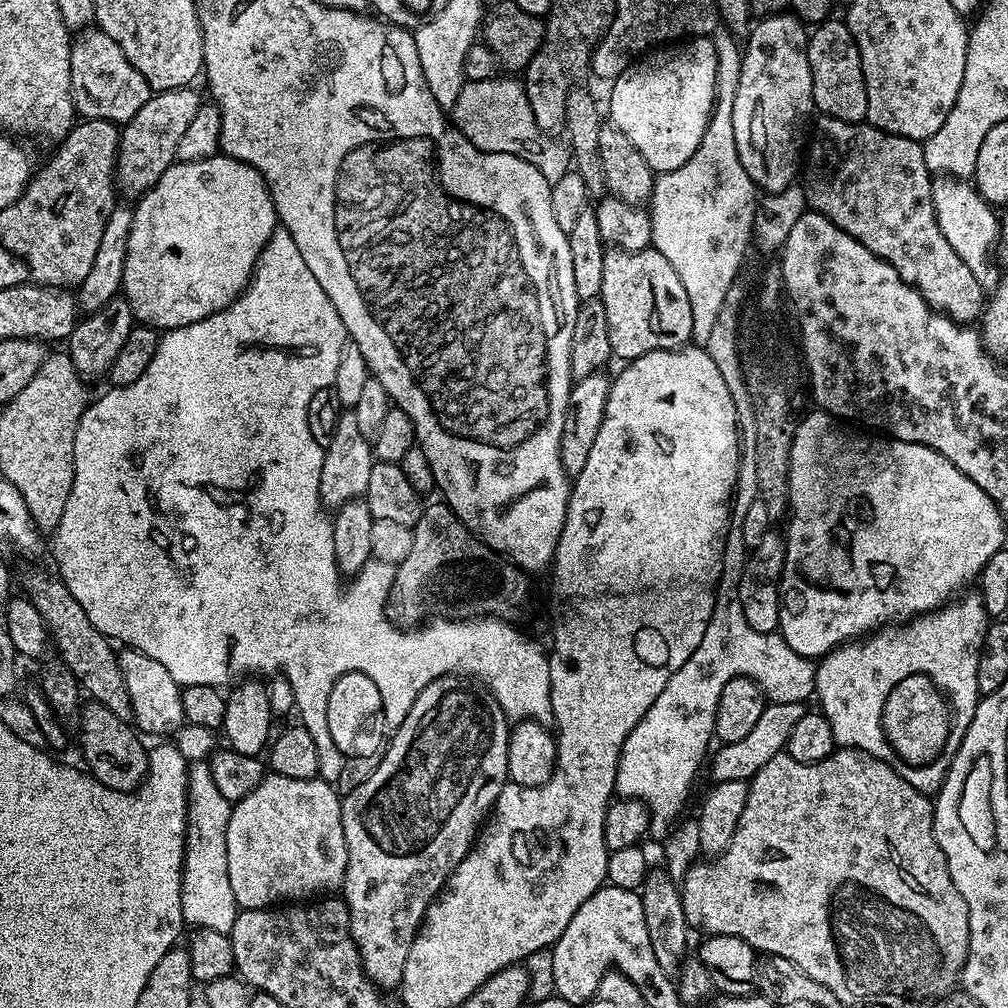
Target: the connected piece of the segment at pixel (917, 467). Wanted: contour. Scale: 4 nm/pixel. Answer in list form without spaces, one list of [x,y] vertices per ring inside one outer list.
[[[812,410],[812,413],[807,416],[808,413],[796,425],[788,463],[786,491],[790,515],[787,517],[787,520],[789,519],[788,532],[786,531],[784,545],[784,573],[780,575],[780,627],[778,631],[790,646],[790,650],[809,658],[823,658],[832,649],[839,648],[841,644],[853,638],[860,638],[871,633],[877,626],[888,626],[901,618],[915,618],[949,603],[961,591],[959,588],[967,580],[975,581],[986,566],[986,562],[994,558],[994,554],[1005,547],[1006,518],[998,510],[996,503],[962,470],[958,470],[954,462],[942,454],[914,442],[881,438],[879,435],[865,434],[863,431],[860,431],[861,433],[851,432],[848,429],[851,427],[845,426],[837,417],[823,410]]]

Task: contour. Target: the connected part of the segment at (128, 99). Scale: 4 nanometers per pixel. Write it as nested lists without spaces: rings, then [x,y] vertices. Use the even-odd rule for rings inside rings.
[[[85,27],[77,36],[80,37],[71,41],[70,54],[70,86],[77,113],[85,120],[110,120],[117,126],[127,124],[154,94],[146,78],[130,66],[126,54],[122,54],[122,46],[100,27]]]

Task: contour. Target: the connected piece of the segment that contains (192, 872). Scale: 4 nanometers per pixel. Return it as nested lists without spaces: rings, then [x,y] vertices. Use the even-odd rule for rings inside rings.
[[[193,760],[188,766],[188,829],[184,832],[184,872],[180,875],[180,898],[185,925],[231,933],[238,905],[230,890],[226,862],[226,826],[232,804],[222,793],[208,769],[208,760]]]

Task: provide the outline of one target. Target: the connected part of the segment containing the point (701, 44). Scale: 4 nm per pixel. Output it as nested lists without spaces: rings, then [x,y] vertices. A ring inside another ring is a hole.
[[[711,37],[655,49],[611,83],[609,121],[630,138],[655,173],[676,170],[702,140],[715,104],[716,80],[717,51]]]

